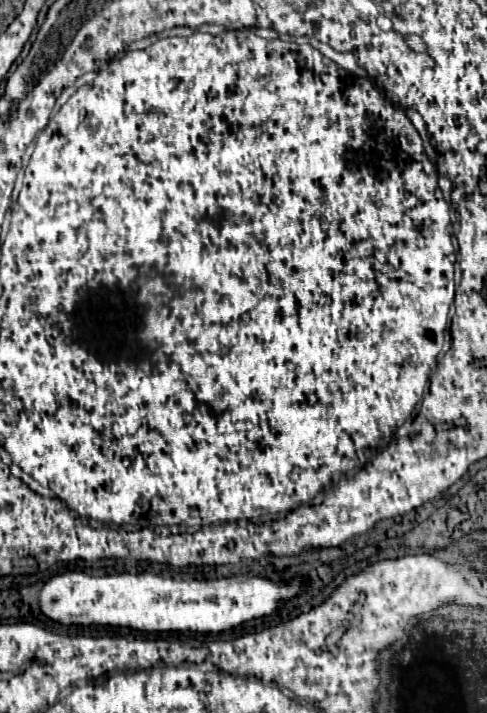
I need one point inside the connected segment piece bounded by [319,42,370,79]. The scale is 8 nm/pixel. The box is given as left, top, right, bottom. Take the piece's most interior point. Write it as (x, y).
(345, 60)

